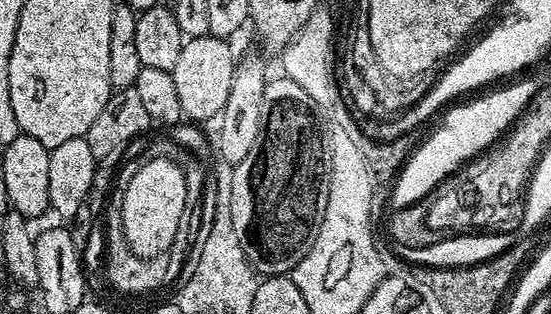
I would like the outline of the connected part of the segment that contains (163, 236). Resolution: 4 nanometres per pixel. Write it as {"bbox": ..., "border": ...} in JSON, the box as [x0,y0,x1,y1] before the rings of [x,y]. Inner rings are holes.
{"bbox":[124,156,188,258],"border":[[[170,156],[149,161],[129,181],[124,192],[124,236],[136,256],[152,258],[171,253],[180,216],[184,211],[185,184],[188,181],[188,175],[174,162],[175,159]]]}

